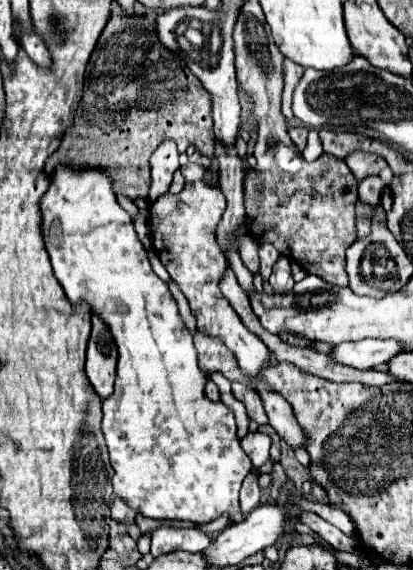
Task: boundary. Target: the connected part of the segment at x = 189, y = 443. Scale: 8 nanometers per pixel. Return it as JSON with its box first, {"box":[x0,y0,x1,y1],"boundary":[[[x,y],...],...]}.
{"box":[40,165,252,525],"boundary":[[[58,165],[56,171],[52,173],[52,177],[50,177],[48,191],[40,199],[40,213],[42,213],[42,223],[40,223],[42,239],[44,239],[46,251],[50,255],[50,263],[52,263],[54,275],[56,275],[58,283],[62,285],[66,297],[70,299],[72,305],[86,303],[90,307],[90,313],[100,317],[108,325],[108,329],[110,329],[110,333],[114,337],[114,343],[118,347],[118,371],[116,371],[114,393],[102,405],[102,413],[104,413],[104,417],[102,417],[102,433],[106,437],[106,445],[108,445],[108,451],[110,451],[110,463],[114,467],[114,477],[112,477],[114,495],[122,497],[138,515],[144,515],[144,517],[150,517],[150,519],[180,519],[180,521],[192,521],[192,523],[204,525],[204,523],[210,523],[210,521],[214,521],[214,519],[218,519],[220,515],[226,513],[230,523],[242,521],[244,515],[240,511],[240,497],[238,497],[238,493],[240,493],[244,477],[252,471],[252,461],[244,453],[244,449],[240,447],[240,437],[238,437],[238,431],[236,431],[236,423],[234,423],[232,411],[224,403],[210,401],[206,397],[206,393],[204,393],[204,385],[208,381],[208,375],[204,375],[200,365],[198,365],[198,353],[194,349],[192,335],[188,333],[188,329],[186,329],[186,325],[184,325],[184,321],[182,321],[182,317],[178,313],[176,301],[174,301],[168,285],[152,271],[148,253],[142,247],[142,243],[138,241],[138,237],[136,237],[132,217],[116,201],[116,193],[112,189],[112,177],[106,171],[98,171],[98,167],[80,167],[80,169],[76,169],[72,165]]]}

